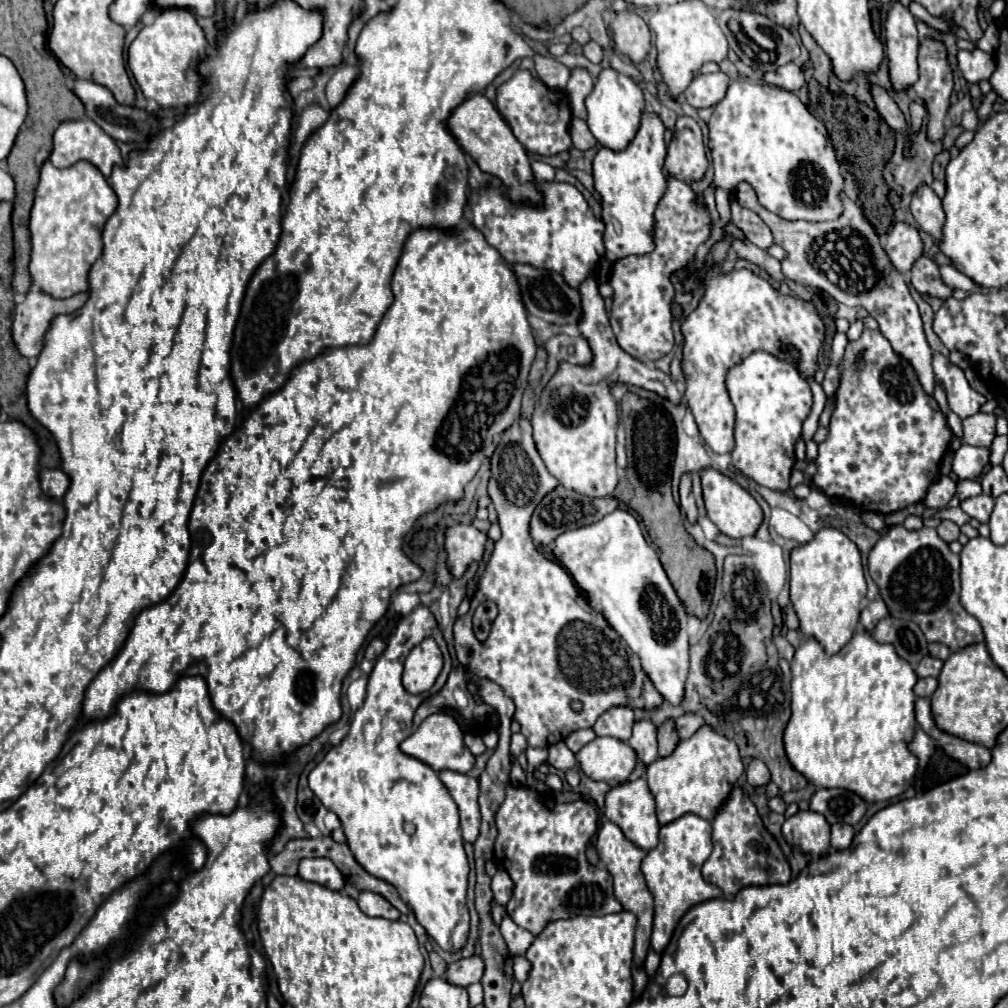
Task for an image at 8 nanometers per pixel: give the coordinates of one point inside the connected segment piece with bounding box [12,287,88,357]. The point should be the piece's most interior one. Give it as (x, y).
(33, 317)

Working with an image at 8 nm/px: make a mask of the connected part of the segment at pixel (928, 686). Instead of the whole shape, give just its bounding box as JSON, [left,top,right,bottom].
[914,677,938,697]

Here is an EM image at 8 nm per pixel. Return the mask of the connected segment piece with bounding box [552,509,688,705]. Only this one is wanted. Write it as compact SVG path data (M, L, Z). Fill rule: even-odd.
M616 509L598 523L566 531L554 541L552 551L586 595L590 607L602 613L638 655L658 693L678 705L688 675L688 611L662 569L654 547L644 539L638 521L628 511Z

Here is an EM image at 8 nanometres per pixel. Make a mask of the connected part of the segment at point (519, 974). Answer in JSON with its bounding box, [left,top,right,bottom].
[514,957,532,983]

